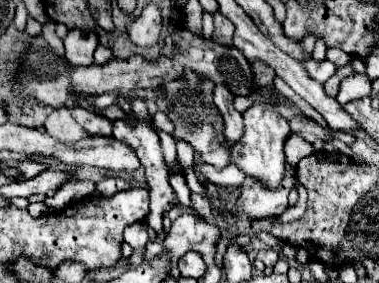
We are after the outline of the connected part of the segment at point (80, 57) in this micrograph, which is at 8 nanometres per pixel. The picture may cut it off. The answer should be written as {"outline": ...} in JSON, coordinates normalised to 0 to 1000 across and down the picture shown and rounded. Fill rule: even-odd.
{"outline":[[[187,102],[177,131],[166,138],[172,152],[172,201],[182,208],[187,230],[235,230],[245,223],[245,180],[261,152],[256,124],[245,110],[214,110],[214,102]]]}

